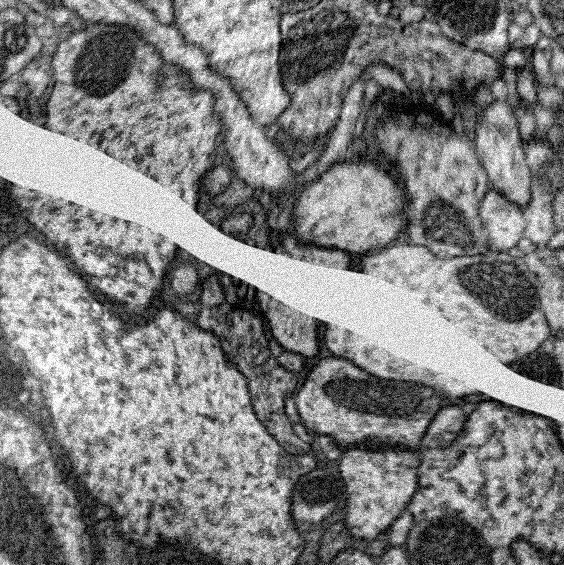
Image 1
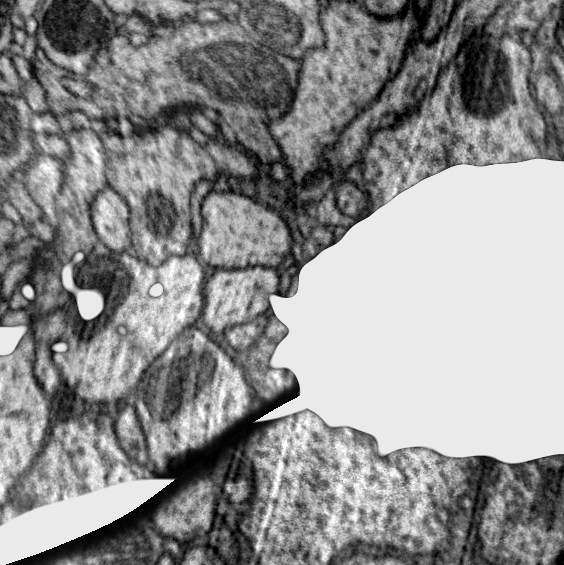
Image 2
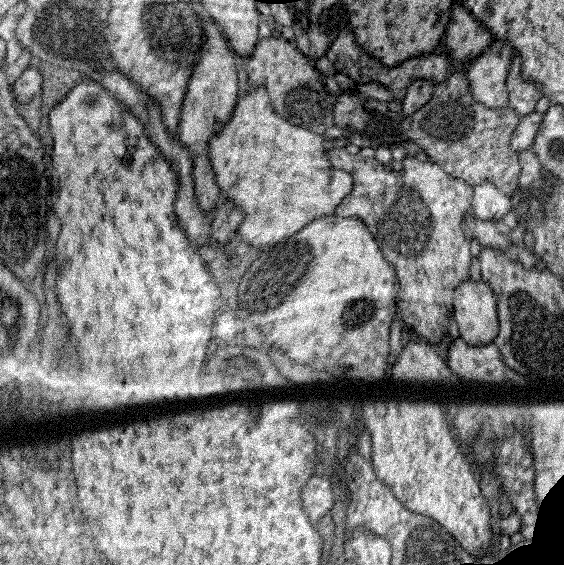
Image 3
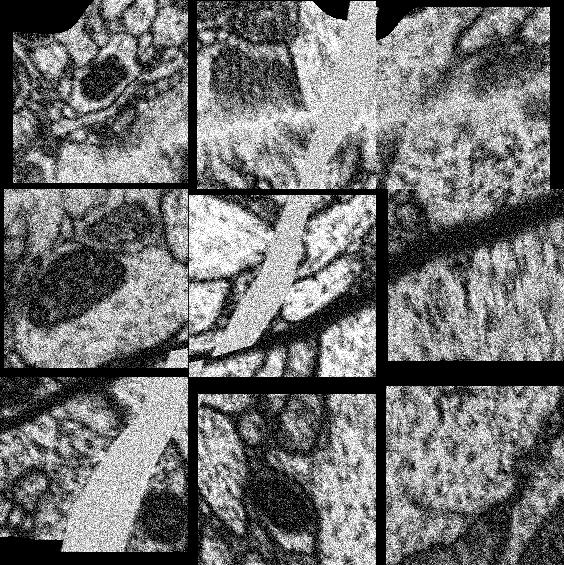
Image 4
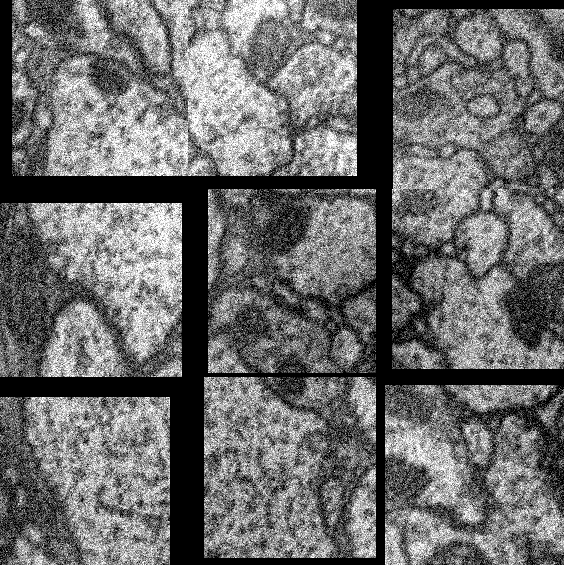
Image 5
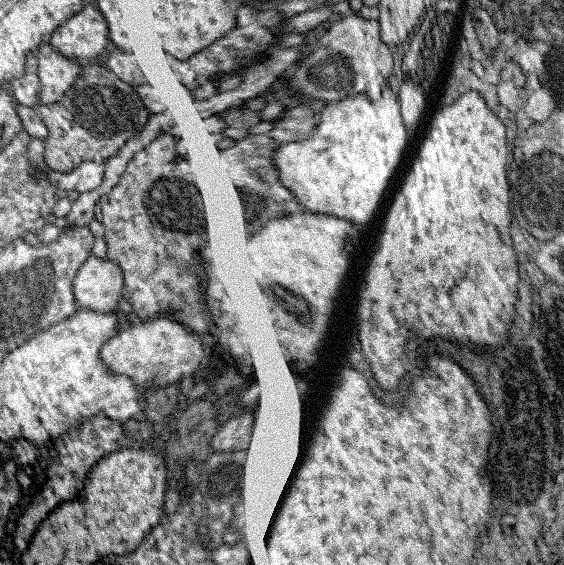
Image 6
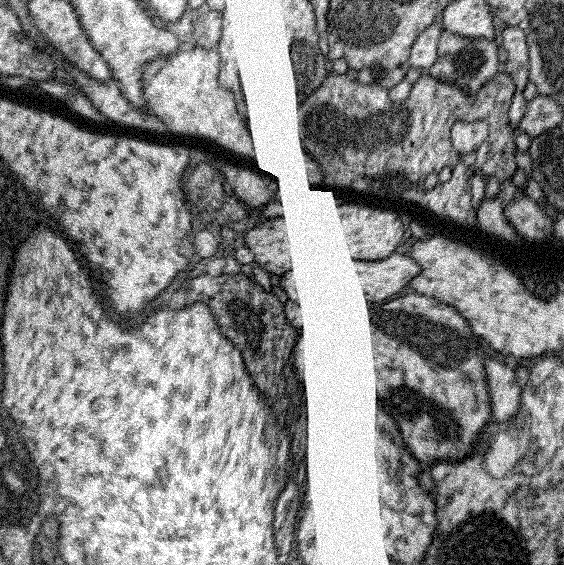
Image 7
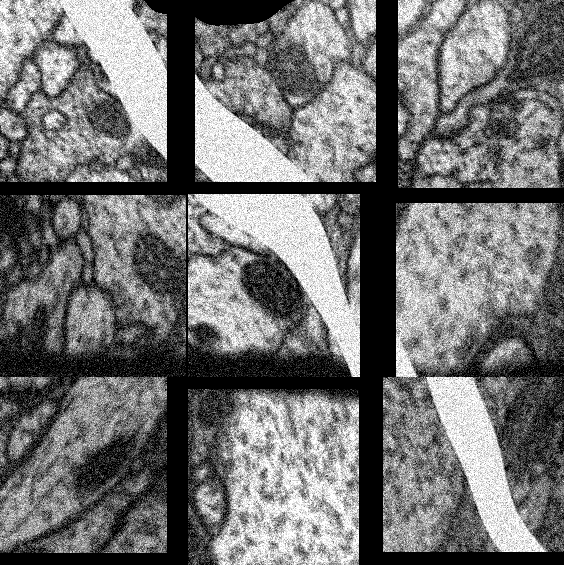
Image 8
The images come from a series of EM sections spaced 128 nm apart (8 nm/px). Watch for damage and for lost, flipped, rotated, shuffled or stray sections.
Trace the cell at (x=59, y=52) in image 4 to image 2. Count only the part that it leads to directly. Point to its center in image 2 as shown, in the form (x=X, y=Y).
(x=28, y=0)

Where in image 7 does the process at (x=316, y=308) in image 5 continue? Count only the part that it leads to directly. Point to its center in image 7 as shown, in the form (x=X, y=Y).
(x=262, y=277)

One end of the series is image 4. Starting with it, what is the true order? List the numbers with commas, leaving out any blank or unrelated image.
4, 1, 2, 7, 5, 8, 3, 6

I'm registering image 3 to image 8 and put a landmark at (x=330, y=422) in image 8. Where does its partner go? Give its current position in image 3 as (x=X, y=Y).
(x=183, y=425)

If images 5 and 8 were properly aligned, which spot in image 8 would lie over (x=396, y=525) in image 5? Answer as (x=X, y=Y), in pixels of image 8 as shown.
(x=108, y=508)

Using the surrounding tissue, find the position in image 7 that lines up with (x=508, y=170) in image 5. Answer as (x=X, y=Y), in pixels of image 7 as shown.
(x=497, y=185)

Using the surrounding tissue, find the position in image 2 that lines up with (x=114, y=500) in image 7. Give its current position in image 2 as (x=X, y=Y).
(x=405, y=483)

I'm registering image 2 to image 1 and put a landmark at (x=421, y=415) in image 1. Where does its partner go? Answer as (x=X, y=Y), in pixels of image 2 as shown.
(x=147, y=409)

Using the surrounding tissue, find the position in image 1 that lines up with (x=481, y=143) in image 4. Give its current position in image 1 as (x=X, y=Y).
(x=141, y=108)

